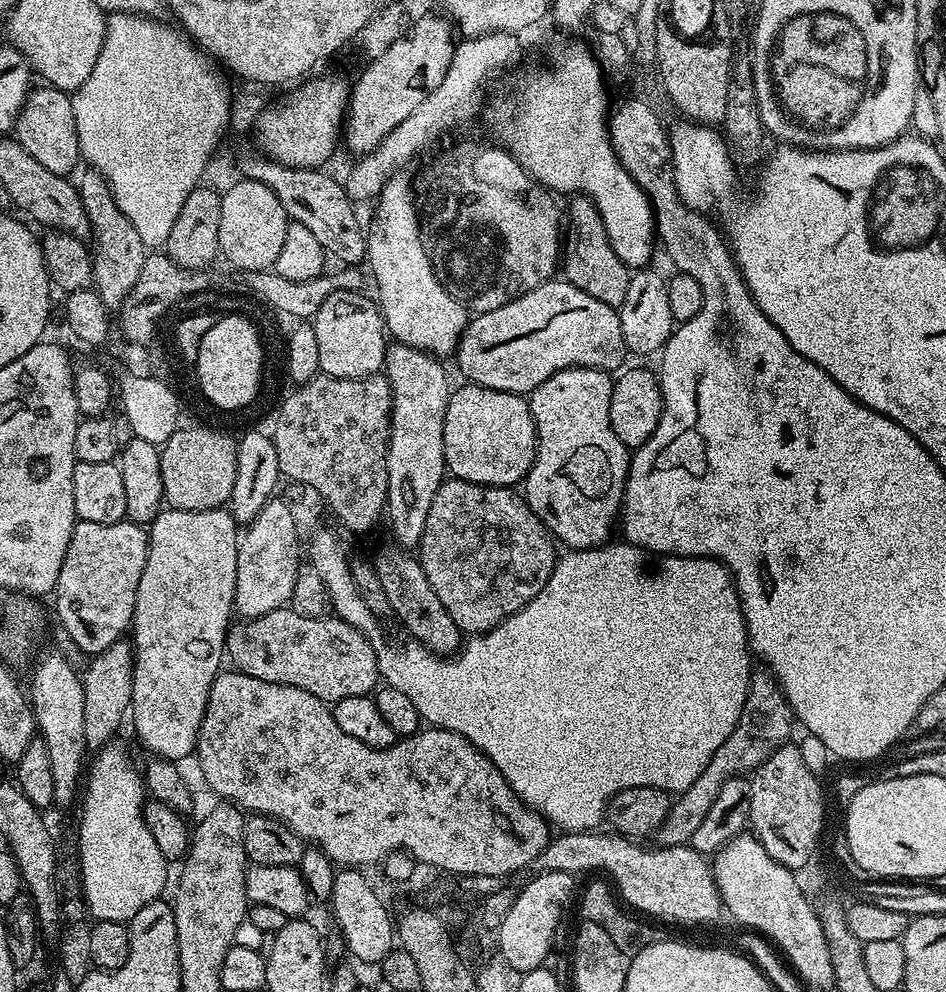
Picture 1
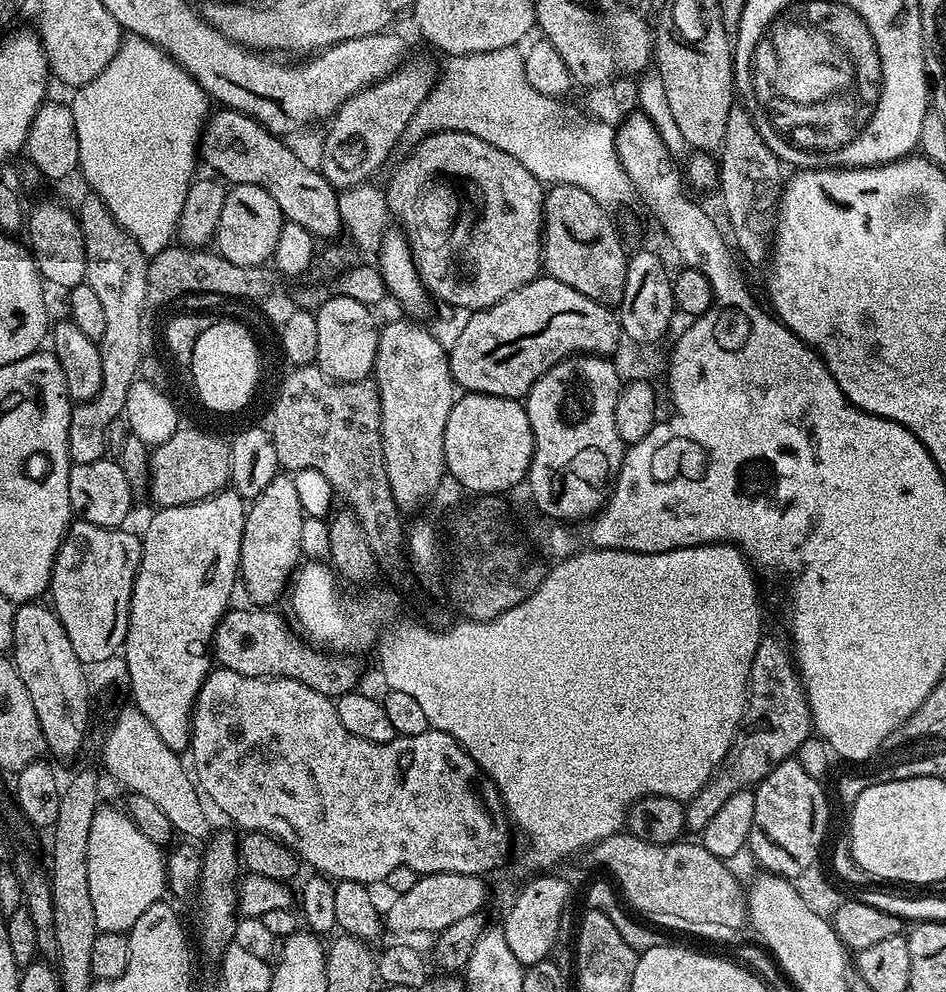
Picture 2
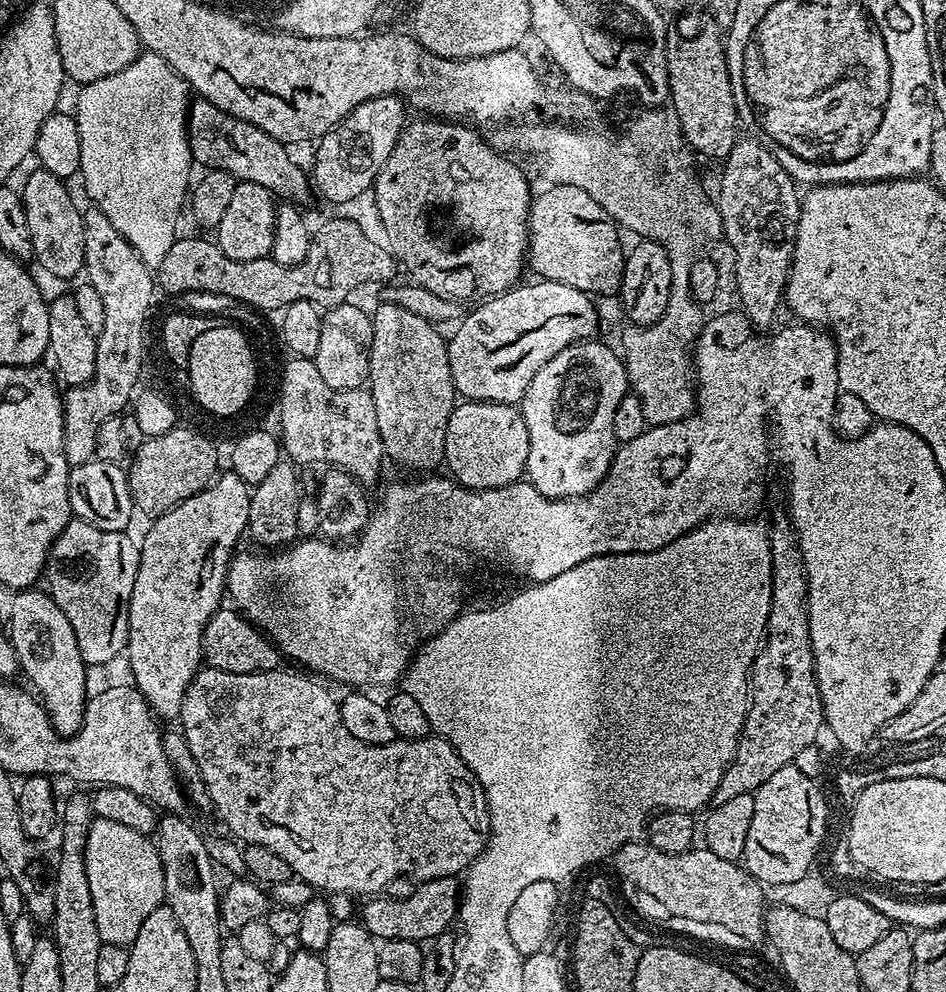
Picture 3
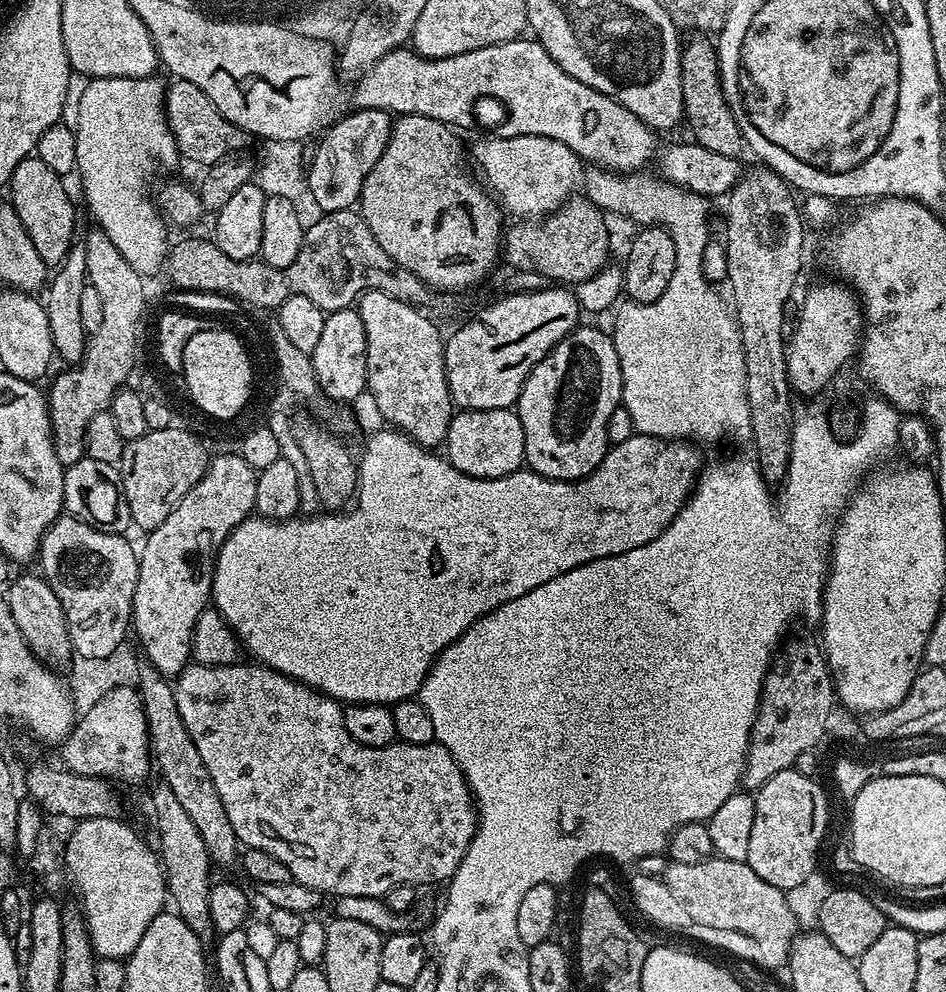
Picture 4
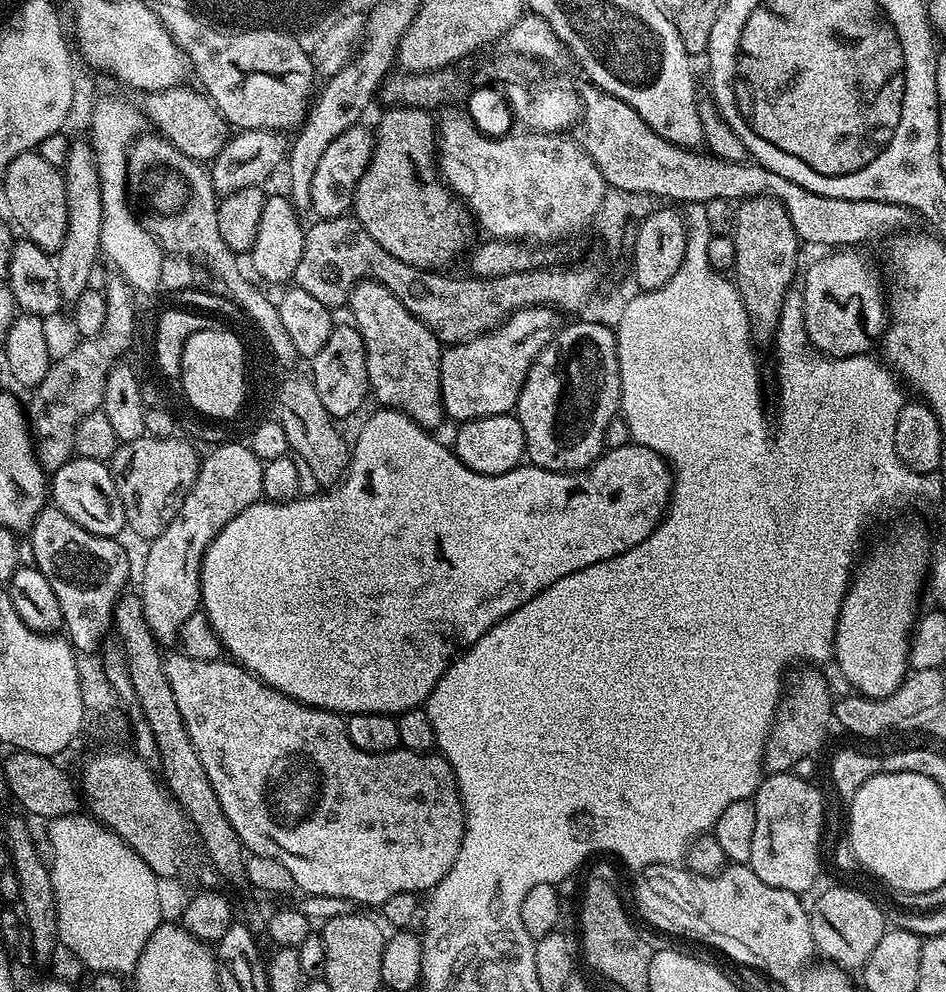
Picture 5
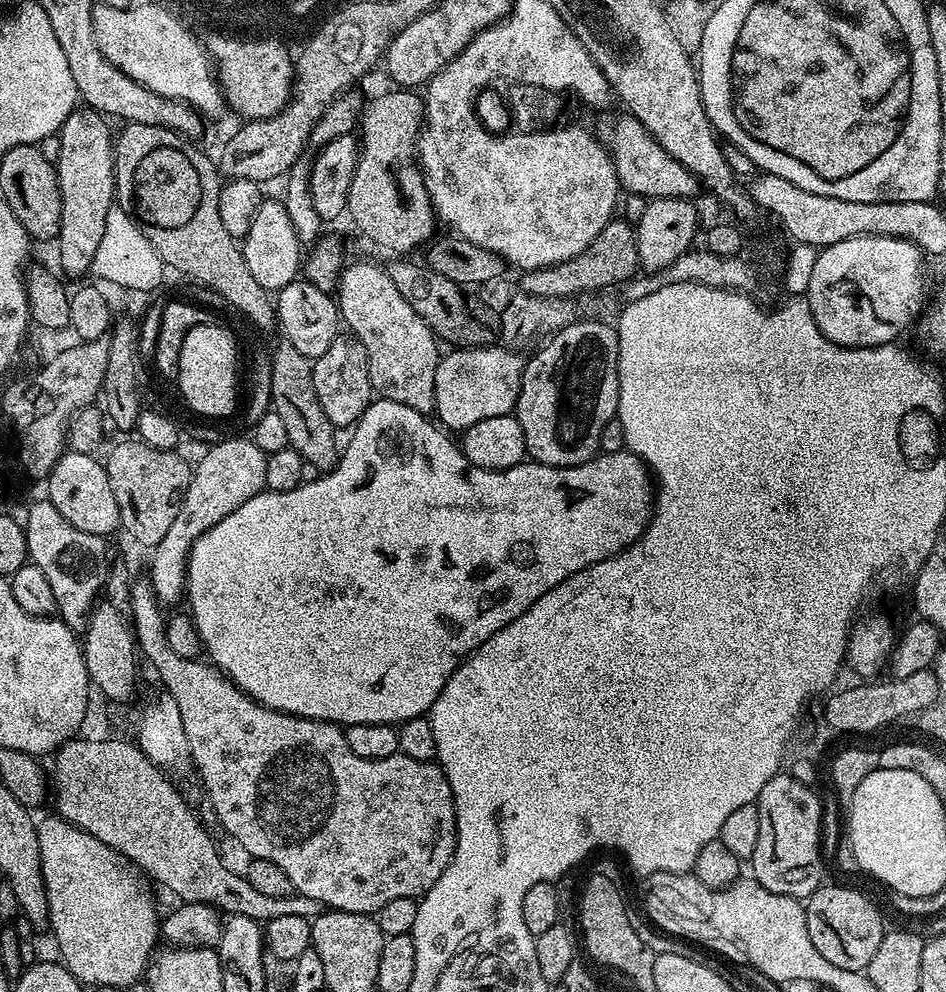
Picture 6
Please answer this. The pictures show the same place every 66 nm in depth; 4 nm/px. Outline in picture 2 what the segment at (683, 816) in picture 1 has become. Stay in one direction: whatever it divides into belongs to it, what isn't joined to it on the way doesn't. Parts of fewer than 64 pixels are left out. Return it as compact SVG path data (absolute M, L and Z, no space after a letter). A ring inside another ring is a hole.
M763 635L755 651L748 675L748 698L739 728L730 744L726 758L717 765L706 786L687 801L684 809L684 826L689 833L703 833L714 814L725 805L731 794L740 789L751 789L768 776L770 770L791 759L812 732L812 716L804 685L796 670L789 645L774 637Z

